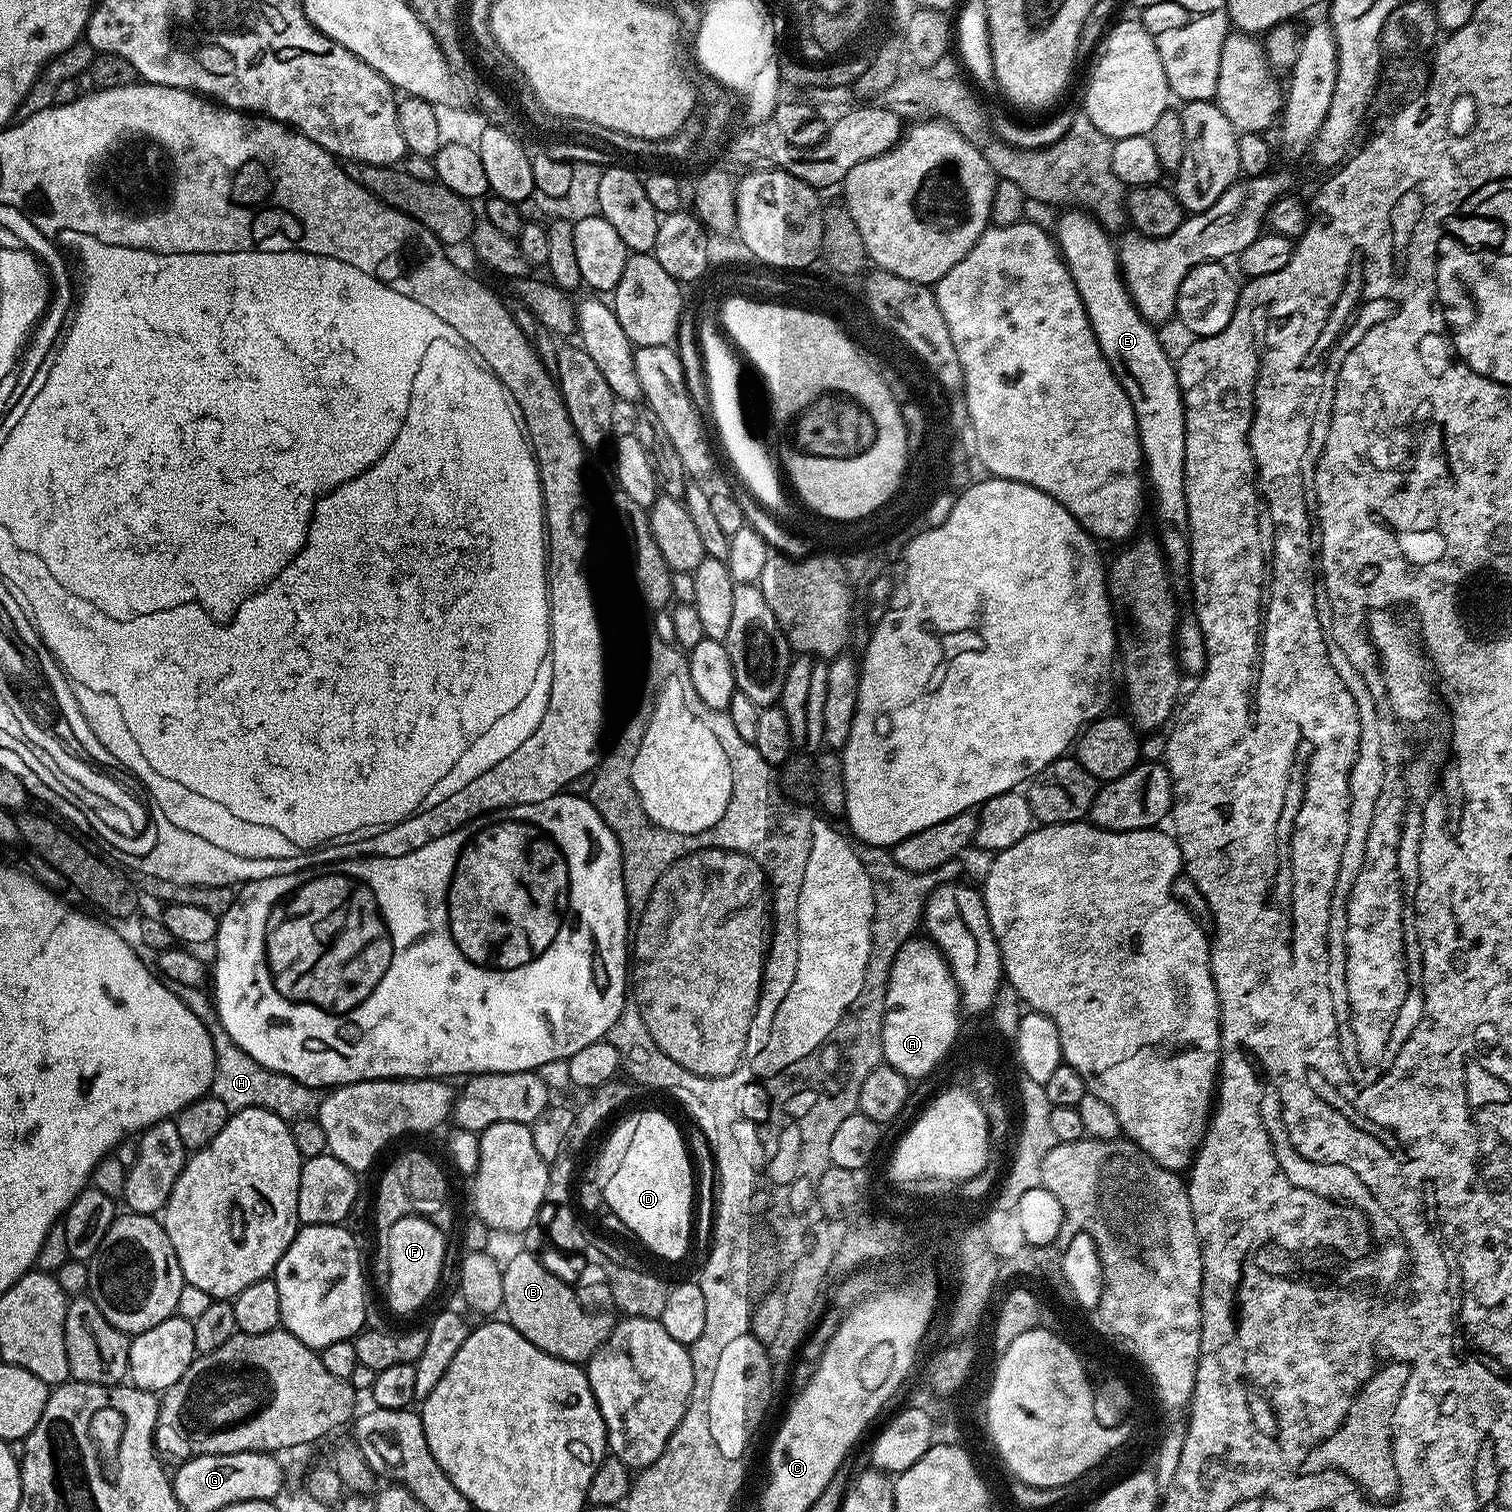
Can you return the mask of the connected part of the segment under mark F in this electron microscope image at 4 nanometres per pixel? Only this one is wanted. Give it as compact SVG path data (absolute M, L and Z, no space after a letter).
M409 1214L390 1226L386 1233L388 1239L388 1304L404 1316L407 1312L416 1312L432 1296L432 1291L440 1284L440 1271L444 1268L444 1236L438 1226L434 1226L424 1216Z

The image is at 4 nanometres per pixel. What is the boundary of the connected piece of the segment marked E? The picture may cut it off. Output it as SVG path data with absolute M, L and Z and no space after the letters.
M1084 211L1062 213L1056 224L1054 239L1080 300L1084 303L1102 354L1108 359L1108 364L1132 403L1136 429L1140 432L1140 450L1146 465L1146 478L1156 487L1156 504L1160 507L1160 516L1170 527L1183 529L1188 522L1184 493L1185 403L1180 397L1176 364L1160 344L1157 329L1132 299L1122 275L1117 245L1112 245L1111 238L1104 233L1100 225L1103 223L1091 211Z

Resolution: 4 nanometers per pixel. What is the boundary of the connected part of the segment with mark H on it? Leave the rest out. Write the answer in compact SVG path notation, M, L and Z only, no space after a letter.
M163 977L163 981L210 1034L210 1042L216 1055L216 1069L210 1092L222 1102L226 1102L229 1113L241 1112L247 1108L265 1108L267 1112L272 1112L278 1118L289 1122L319 1117L321 1093L309 1084L303 1084L286 1074L270 1070L262 1066L262 1062L250 1058L250 1054L246 1054L246 1050L239 1048L230 1038L230 1034L226 1034L220 1015L216 1012L213 997L209 993L207 996L203 987L186 986L183 982L168 977Z

